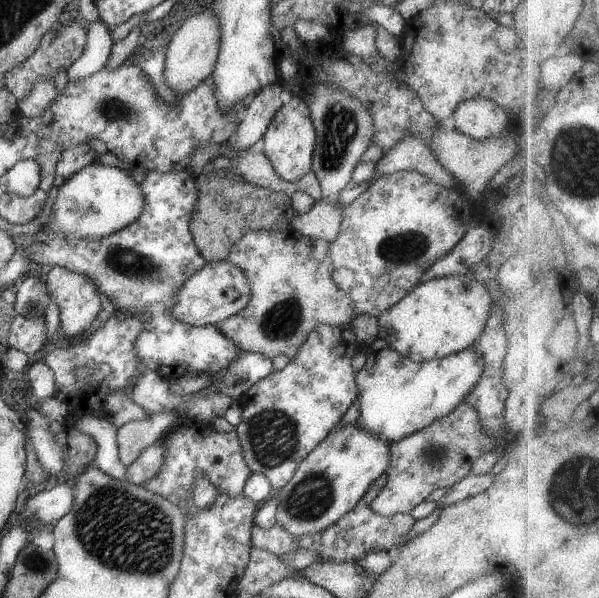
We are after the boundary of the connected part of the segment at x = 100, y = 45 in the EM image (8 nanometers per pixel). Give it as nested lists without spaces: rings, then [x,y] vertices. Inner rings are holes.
[[[100,20],[87,27],[87,43],[83,55],[67,68],[70,81],[83,81],[105,68],[110,56],[113,40],[109,28]]]

